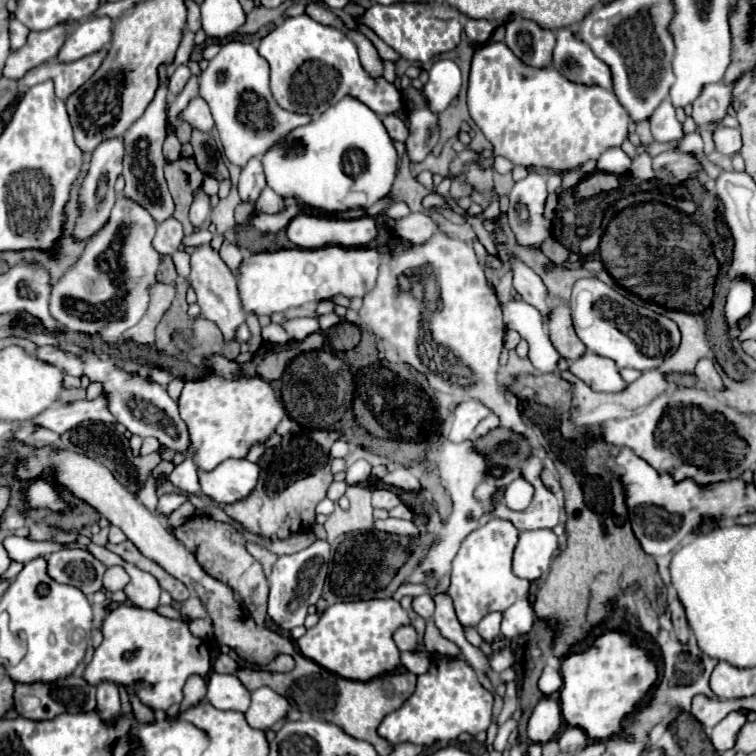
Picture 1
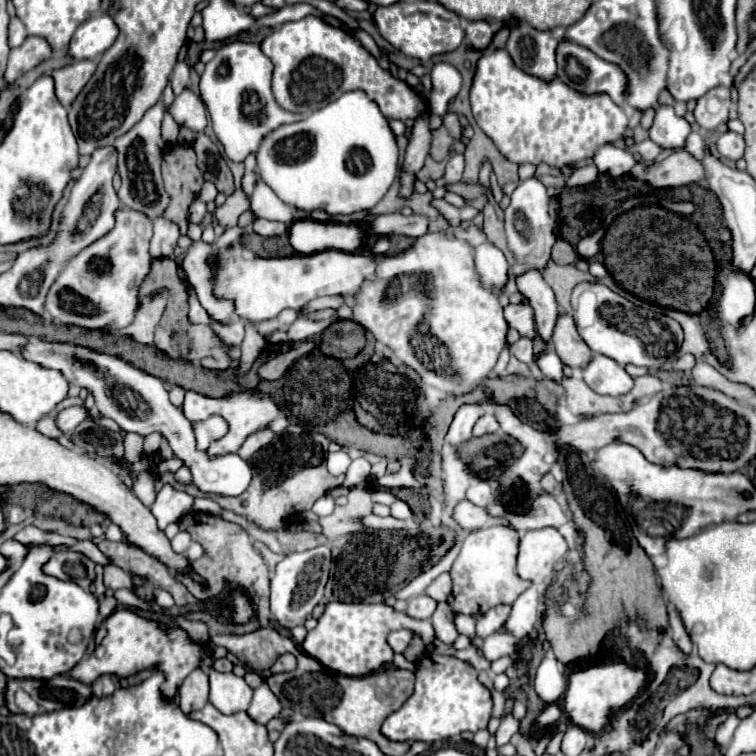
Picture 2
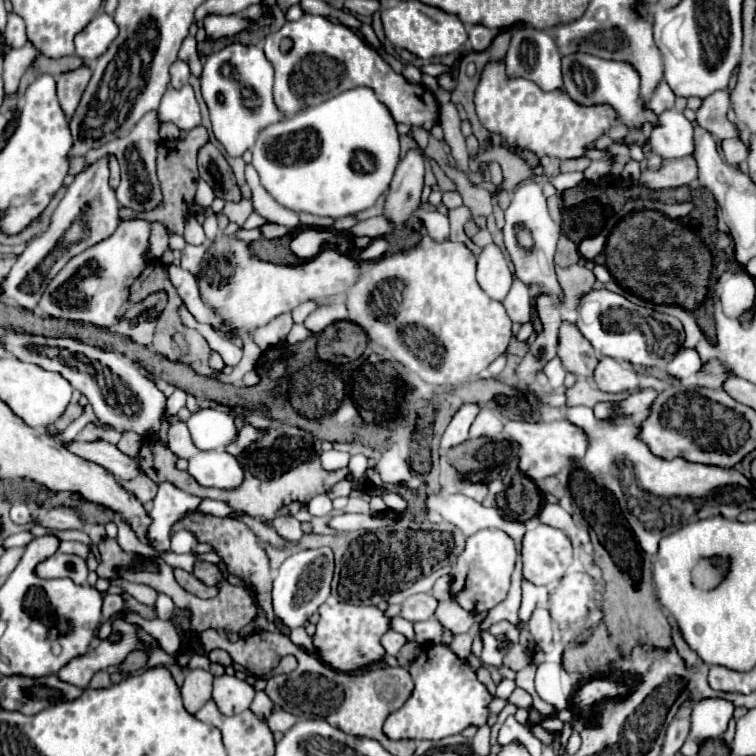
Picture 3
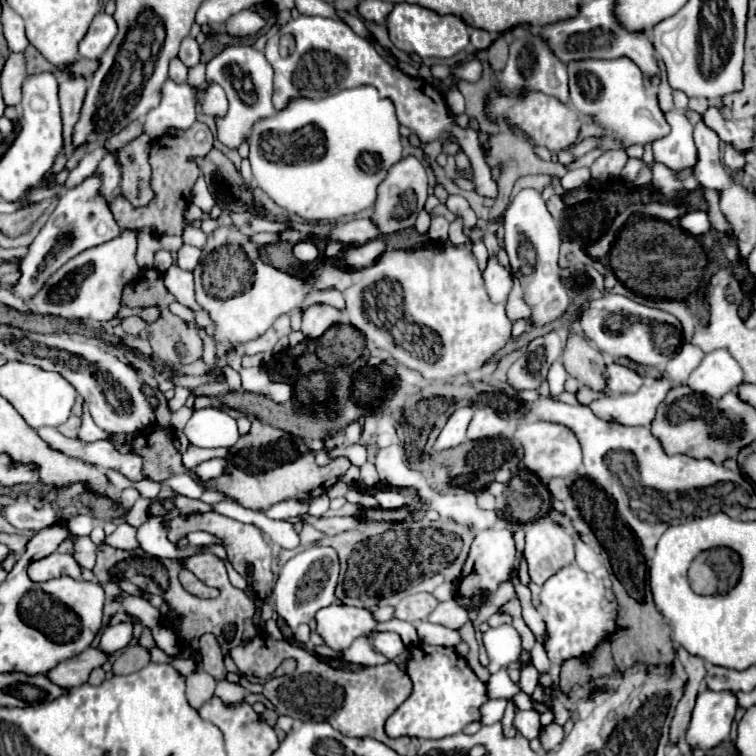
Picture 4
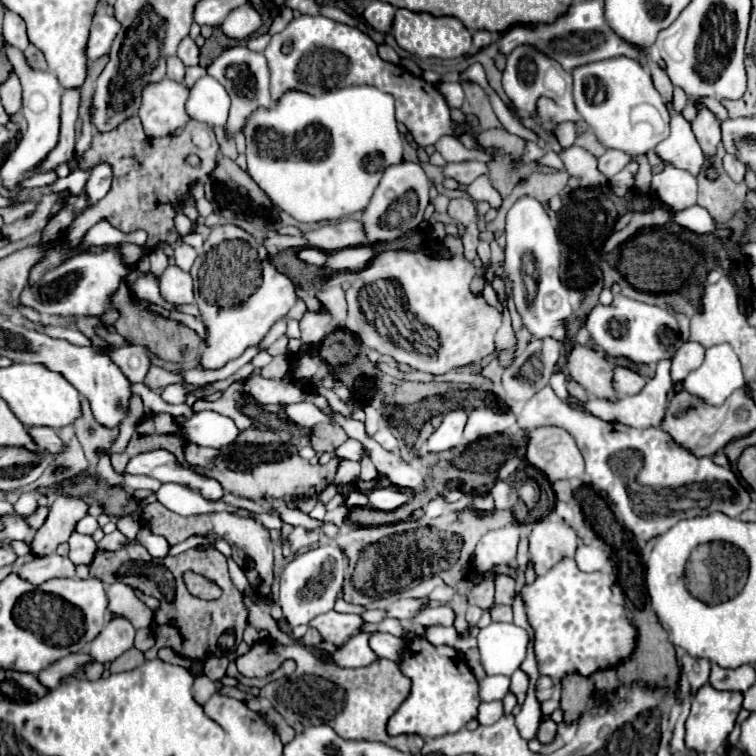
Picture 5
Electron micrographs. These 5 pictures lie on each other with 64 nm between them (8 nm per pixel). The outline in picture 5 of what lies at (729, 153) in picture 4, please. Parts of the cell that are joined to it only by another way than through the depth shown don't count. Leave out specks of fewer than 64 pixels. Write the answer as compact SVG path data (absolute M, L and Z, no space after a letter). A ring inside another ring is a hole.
M726 154L726 156L724 156L724 170L728 172L728 176L730 176L736 184L744 182L746 166L744 166L740 160L736 160L736 156L732 156L732 154Z

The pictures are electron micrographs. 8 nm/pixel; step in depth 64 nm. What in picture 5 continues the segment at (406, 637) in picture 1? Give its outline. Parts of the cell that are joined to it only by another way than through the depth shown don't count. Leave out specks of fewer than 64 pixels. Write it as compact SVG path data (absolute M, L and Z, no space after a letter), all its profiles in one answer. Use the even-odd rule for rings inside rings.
M370 634L368 644L378 658L388 658L388 660L394 660L394 662L400 660L404 646L406 646L404 640L392 636L392 634Z

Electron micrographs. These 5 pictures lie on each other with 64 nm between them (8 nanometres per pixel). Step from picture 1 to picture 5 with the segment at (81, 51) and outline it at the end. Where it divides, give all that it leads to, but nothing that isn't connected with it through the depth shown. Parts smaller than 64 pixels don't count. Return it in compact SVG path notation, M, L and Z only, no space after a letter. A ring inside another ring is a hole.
M96 14L90 26L90 40L88 40L88 58L98 60L100 56L110 52L110 46L120 30L120 22L114 16Z

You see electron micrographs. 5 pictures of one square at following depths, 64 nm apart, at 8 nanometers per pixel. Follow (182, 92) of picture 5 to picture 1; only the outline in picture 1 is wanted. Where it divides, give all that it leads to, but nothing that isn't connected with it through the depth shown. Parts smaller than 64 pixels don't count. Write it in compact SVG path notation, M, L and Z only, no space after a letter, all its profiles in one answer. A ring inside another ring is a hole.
M200 96L192 98L188 102L188 106L178 114L178 118L188 122L192 128L196 128L200 132L210 132L214 128L214 120L212 120L210 108L204 102L204 98L200 98Z

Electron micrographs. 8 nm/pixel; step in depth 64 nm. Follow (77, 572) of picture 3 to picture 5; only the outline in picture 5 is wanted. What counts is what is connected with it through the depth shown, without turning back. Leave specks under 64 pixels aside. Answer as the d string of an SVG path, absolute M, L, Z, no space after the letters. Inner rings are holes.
M48 554L42 558L34 558L26 564L16 566L16 574L34 586L40 586L42 582L50 578L74 578L76 576L76 566L72 564L70 558L58 556L58 554Z

